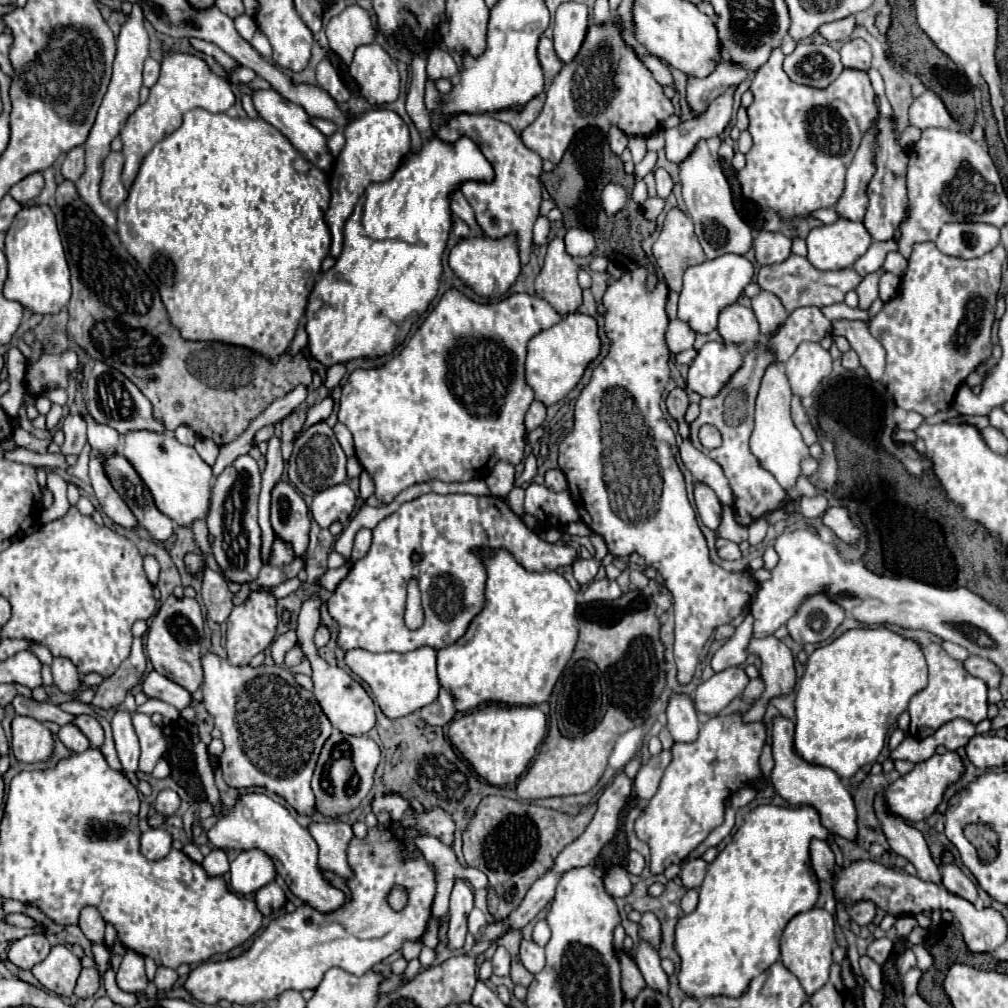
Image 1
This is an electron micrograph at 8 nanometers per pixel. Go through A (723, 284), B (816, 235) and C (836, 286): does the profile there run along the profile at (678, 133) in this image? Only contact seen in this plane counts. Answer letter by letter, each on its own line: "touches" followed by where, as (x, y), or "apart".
A: apart
B: apart
C: apart

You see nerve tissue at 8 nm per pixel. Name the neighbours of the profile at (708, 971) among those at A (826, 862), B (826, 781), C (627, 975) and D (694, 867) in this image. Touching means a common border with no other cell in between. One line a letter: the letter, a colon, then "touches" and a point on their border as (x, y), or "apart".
A: touches (810, 857)
B: touches (816, 811)
C: apart
D: touches (704, 877)

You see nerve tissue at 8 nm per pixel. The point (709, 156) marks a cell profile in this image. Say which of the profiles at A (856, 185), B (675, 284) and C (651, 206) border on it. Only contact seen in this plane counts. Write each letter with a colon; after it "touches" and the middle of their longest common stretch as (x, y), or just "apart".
A: apart
B: touches (695, 233)
C: apart

